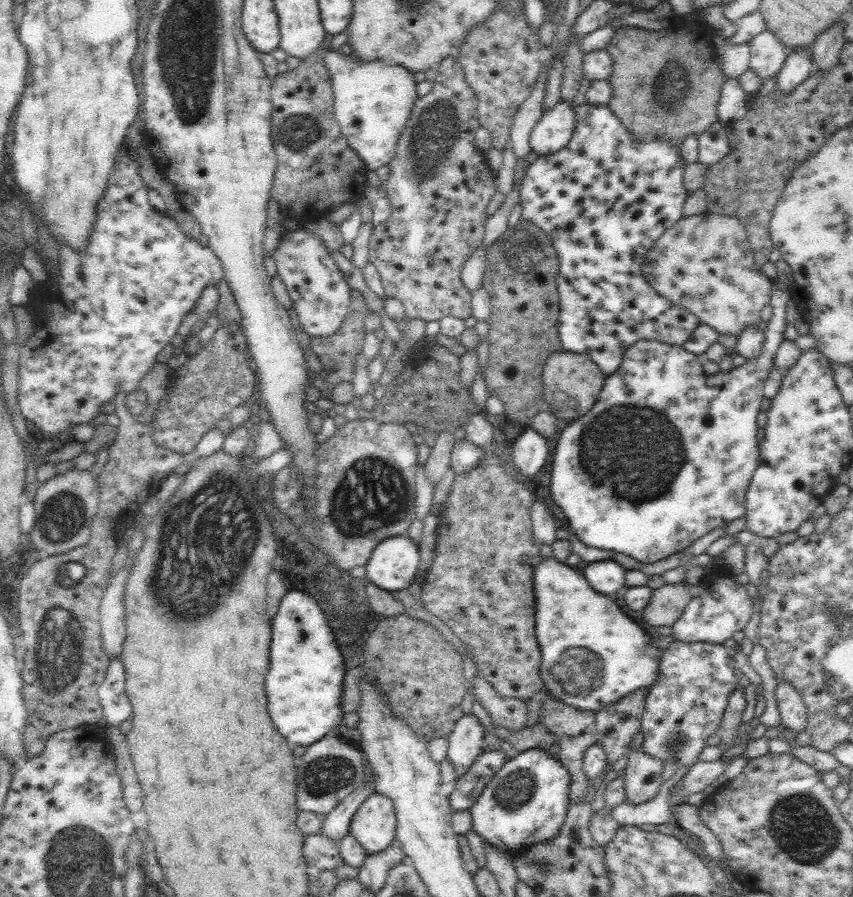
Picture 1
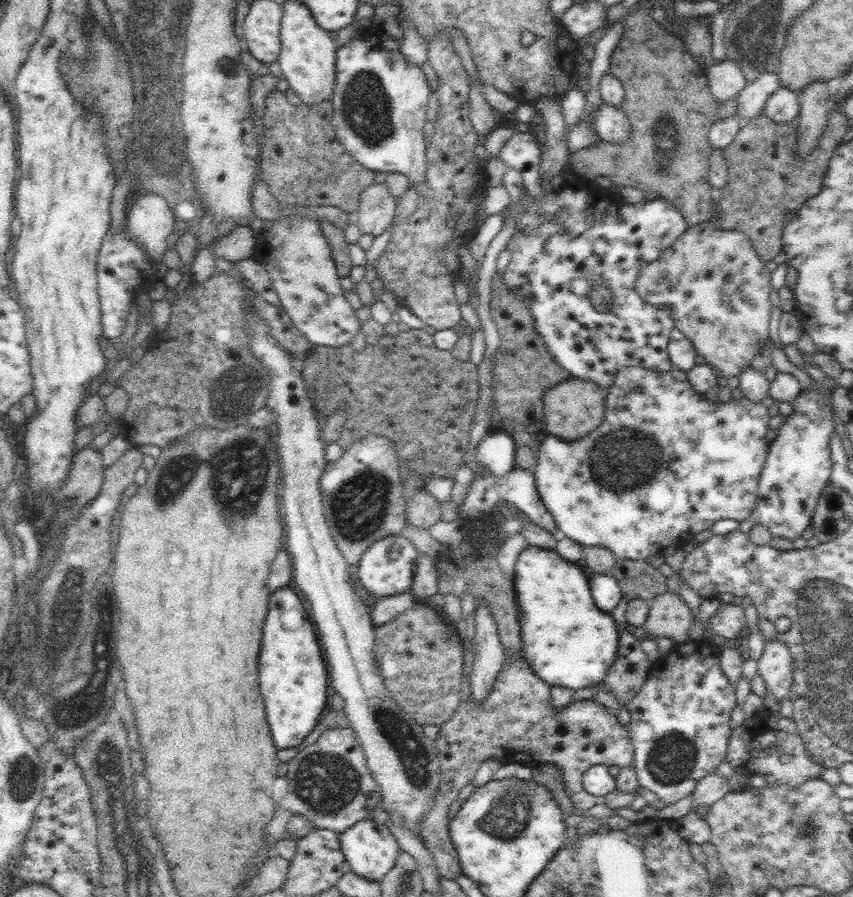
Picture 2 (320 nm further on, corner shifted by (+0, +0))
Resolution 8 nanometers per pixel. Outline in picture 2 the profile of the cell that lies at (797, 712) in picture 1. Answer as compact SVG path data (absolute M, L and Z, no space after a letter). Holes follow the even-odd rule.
M767 642L758 660L758 674L766 682L768 692L778 699L778 703L789 696L793 684L792 656L784 642Z

